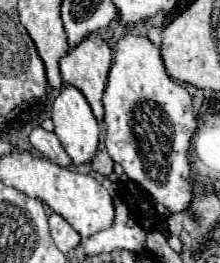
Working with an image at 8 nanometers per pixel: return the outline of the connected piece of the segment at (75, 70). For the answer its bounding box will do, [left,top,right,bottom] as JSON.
[60,34,112,120]

